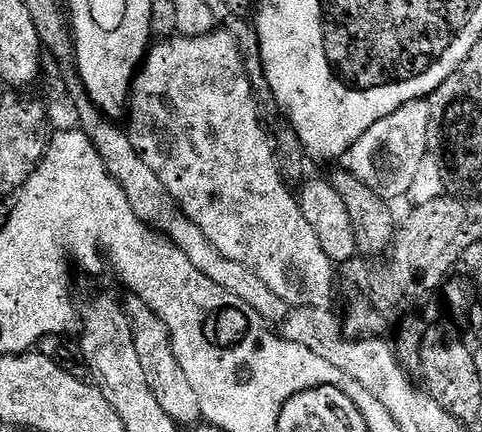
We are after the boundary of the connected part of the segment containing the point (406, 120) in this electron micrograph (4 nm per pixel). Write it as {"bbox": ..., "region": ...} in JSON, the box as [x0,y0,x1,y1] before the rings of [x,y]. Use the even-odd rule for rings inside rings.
{"bbox":[347,100,431,199],"region":[[[428,100],[413,101],[413,107],[399,107],[385,119],[380,119],[350,147],[347,154],[347,169],[362,180],[376,195],[386,199],[404,198],[409,192],[419,163],[429,153],[429,120],[431,107]],[[373,141],[391,141],[395,147],[375,147]]]}

